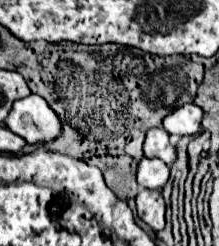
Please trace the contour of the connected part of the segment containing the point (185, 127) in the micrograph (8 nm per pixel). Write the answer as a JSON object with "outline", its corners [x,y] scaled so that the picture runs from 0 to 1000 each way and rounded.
{"outline":[[[845,423],[744,480],[744,520],[799,553],[900,545],[918,520],[918,480],[927,480],[927,447],[909,431]]]}

